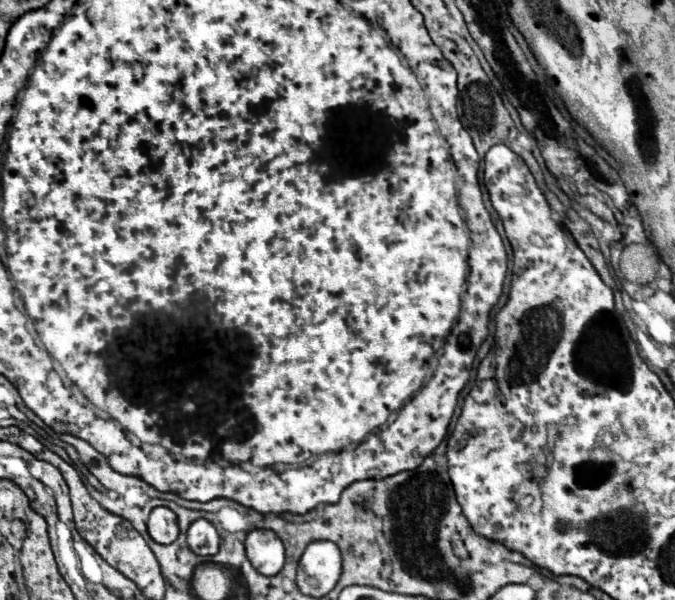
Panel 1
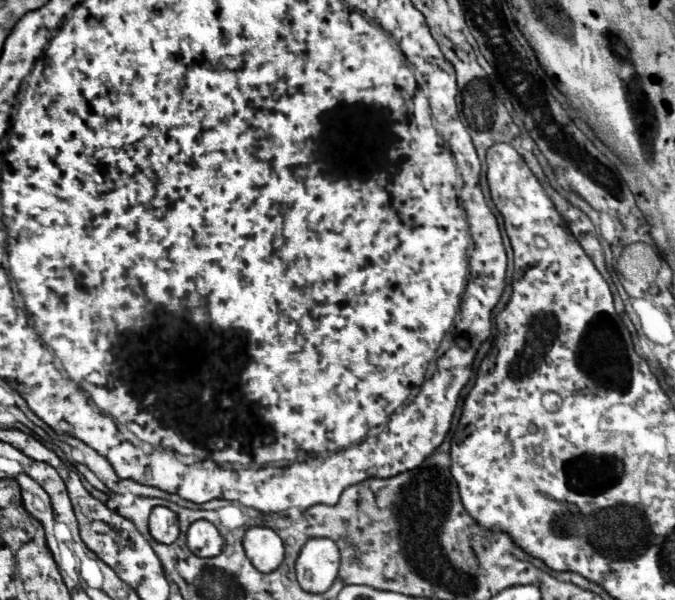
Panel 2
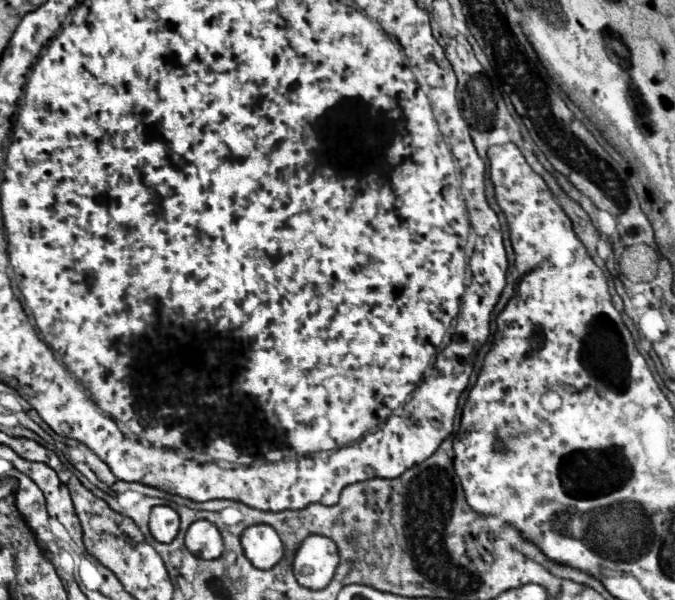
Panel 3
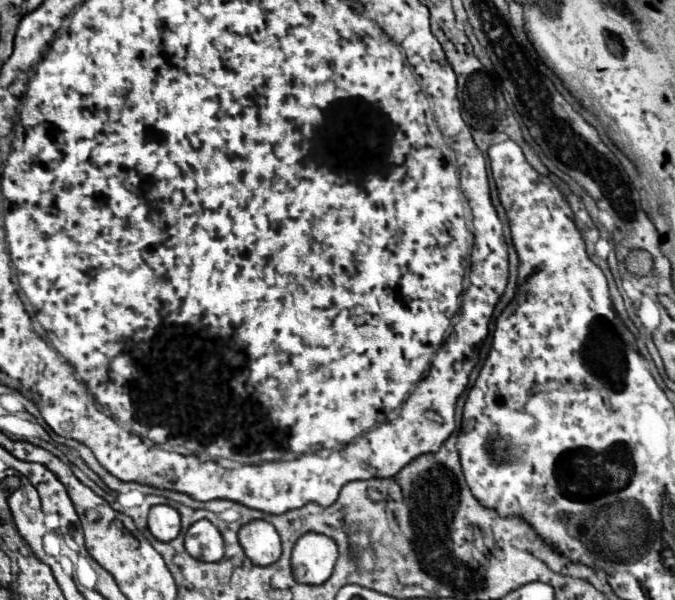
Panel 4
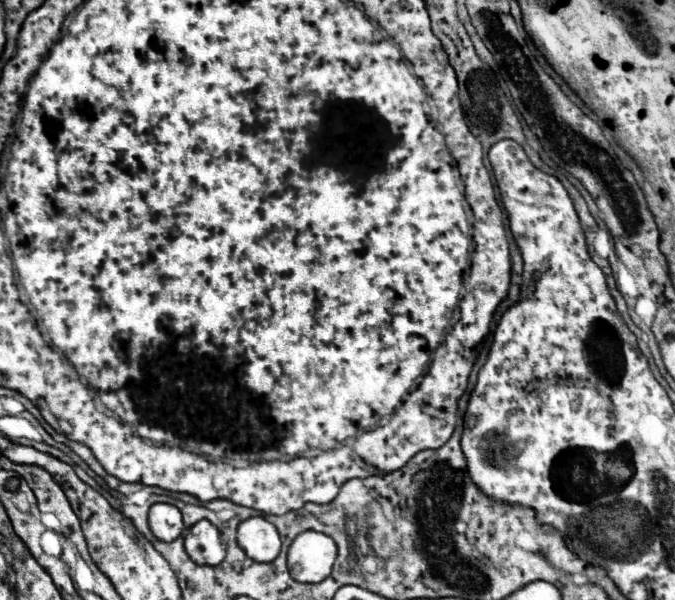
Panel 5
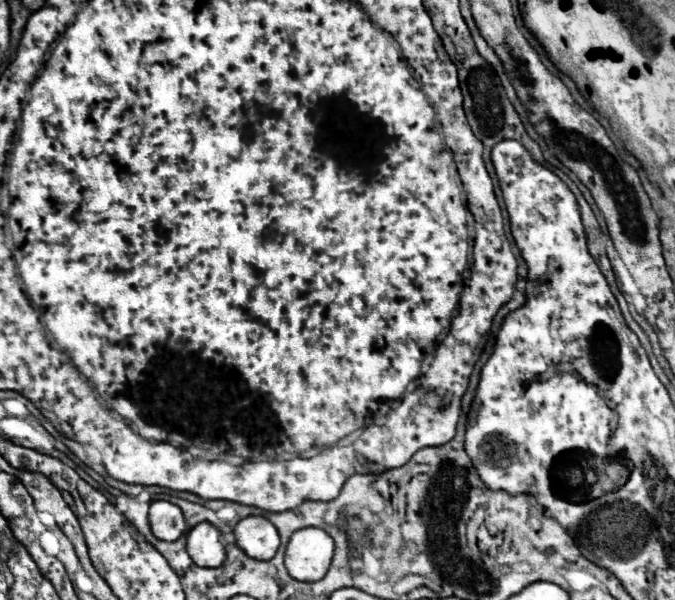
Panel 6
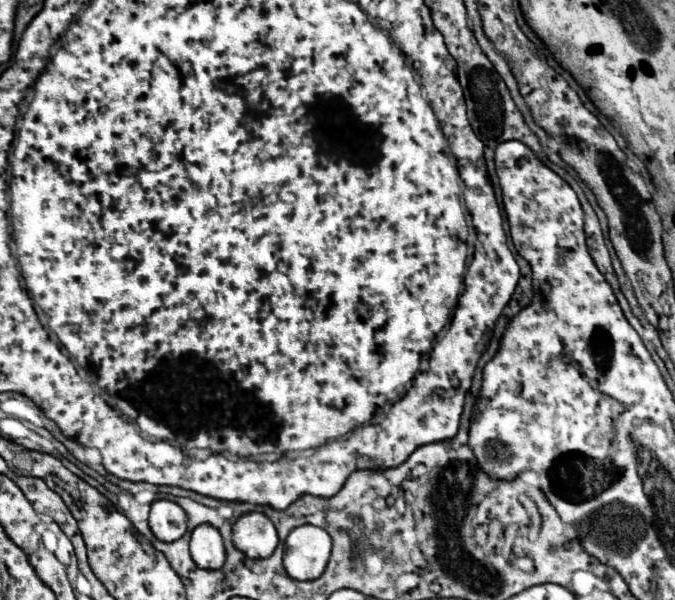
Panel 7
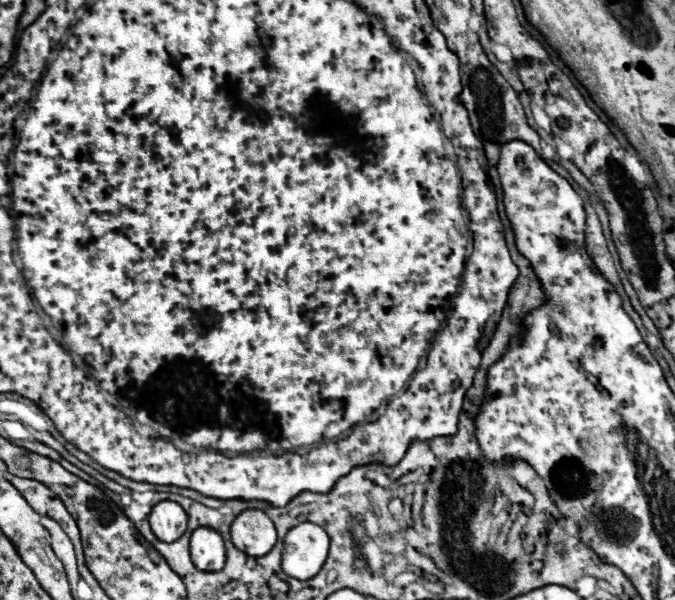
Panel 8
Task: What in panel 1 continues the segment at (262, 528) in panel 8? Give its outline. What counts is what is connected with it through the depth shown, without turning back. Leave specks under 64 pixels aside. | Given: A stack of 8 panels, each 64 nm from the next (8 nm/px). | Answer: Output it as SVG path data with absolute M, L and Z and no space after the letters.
M252 530L246 536L246 556L264 576L276 576L284 566L284 544L272 530Z

